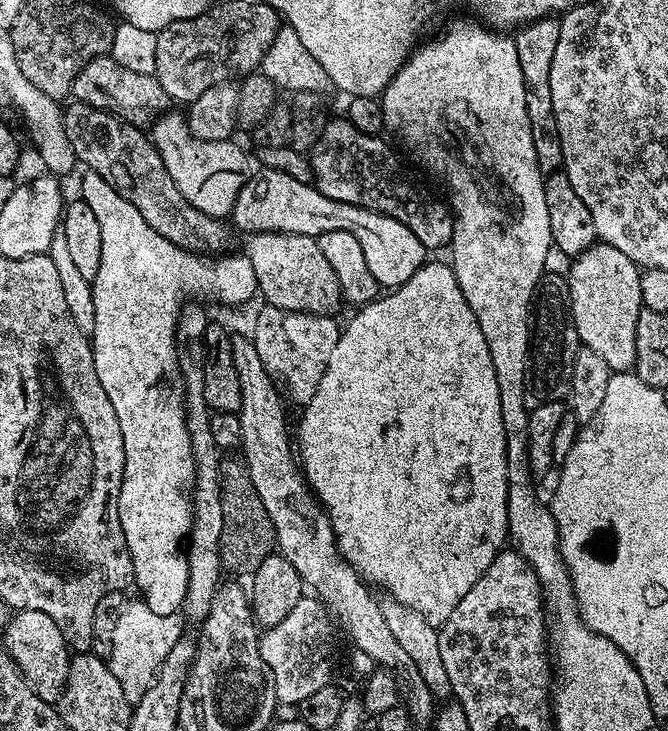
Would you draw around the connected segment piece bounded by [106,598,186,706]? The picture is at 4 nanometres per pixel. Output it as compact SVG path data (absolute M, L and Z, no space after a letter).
M133 600L133 604L132 601L125 603L122 614L118 614L118 626L114 626L114 650L110 650L106 663L114 678L118 678L128 703L135 706L156 679L156 671L162 666L166 654L170 654L174 642L183 635L186 620L180 612L154 614L143 600Z

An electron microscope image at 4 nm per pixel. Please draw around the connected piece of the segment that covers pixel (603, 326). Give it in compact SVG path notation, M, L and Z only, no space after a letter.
M597 242L581 256L571 261L572 269L566 272L572 317L578 330L581 345L594 350L612 372L627 372L636 366L636 327L638 314L644 308L641 269L622 250Z

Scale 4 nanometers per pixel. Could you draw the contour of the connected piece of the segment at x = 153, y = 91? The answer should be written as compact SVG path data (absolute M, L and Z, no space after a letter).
M108 54L94 58L86 63L84 69L79 70L78 76L74 78L71 95L77 101L87 101L95 108L113 112L117 118L133 124L138 129L155 124L157 116L166 108L164 91L155 76L126 70L126 66L118 66L118 62L114 62Z

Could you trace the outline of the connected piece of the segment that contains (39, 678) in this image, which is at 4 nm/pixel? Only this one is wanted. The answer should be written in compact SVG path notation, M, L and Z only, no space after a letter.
M25 608L17 611L2 633L2 646L10 654L10 658L14 658L18 670L26 678L34 694L38 694L42 702L55 705L66 686L72 656L54 618L50 618L50 614L42 610Z

